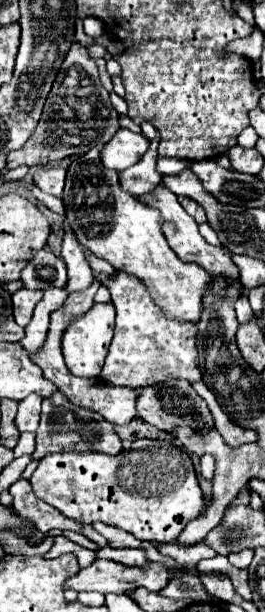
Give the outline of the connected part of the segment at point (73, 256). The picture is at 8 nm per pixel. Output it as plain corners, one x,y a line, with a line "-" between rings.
65,229
61,257
67,265
67,275
69,275
69,281
67,281
67,287
65,287
67,293
87,289
93,281
93,271
89,267
89,261
83,253
83,247
81,247
77,235
71,229

